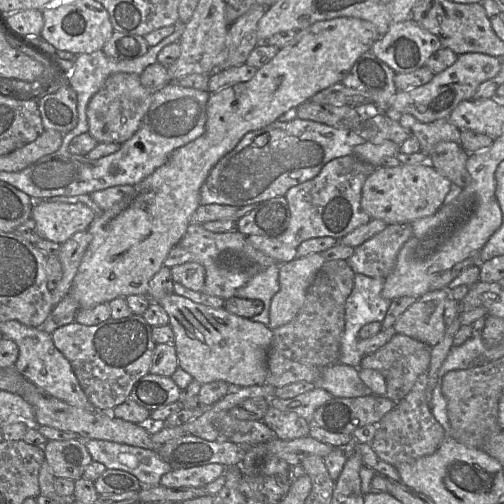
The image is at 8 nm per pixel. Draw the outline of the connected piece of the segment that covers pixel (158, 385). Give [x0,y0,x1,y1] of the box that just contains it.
[129,373,181,412]

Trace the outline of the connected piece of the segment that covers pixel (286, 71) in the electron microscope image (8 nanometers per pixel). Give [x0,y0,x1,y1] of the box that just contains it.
[70,17,380,309]

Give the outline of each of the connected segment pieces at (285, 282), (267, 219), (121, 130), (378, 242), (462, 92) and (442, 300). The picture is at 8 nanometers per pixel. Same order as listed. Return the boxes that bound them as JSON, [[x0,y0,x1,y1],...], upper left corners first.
[[269,253,326,329],[236,196,289,237],[88,73,153,143],[346,224,411,279],[384,52,502,123],[392,289,448,346]]

